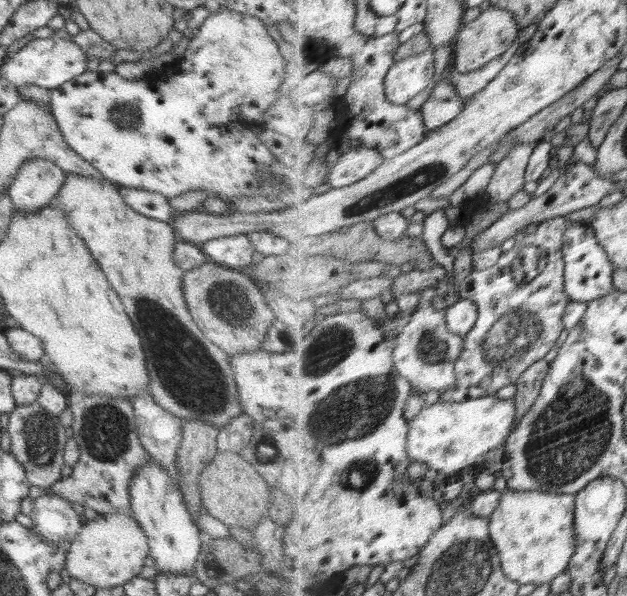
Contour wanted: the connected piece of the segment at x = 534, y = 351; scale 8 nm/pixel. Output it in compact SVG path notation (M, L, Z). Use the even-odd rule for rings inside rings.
M557 216L539 223L538 232L526 236L521 242L517 242L514 248L505 252L498 263L491 269L473 270L460 285L461 298L476 301L479 304L479 319L470 334L465 336L464 352L456 365L459 384L442 392L441 400L444 402L464 402L475 398L484 398L495 395L510 386L517 384L520 377L537 362L544 360L552 348L556 348L560 334L566 329L564 316L567 315L571 304L571 296L567 293L565 268L567 263L564 254L564 238L573 224L566 216ZM538 245L550 250L550 260L544 272L535 278L530 284L522 286L515 278L513 271L514 259L527 246Z

